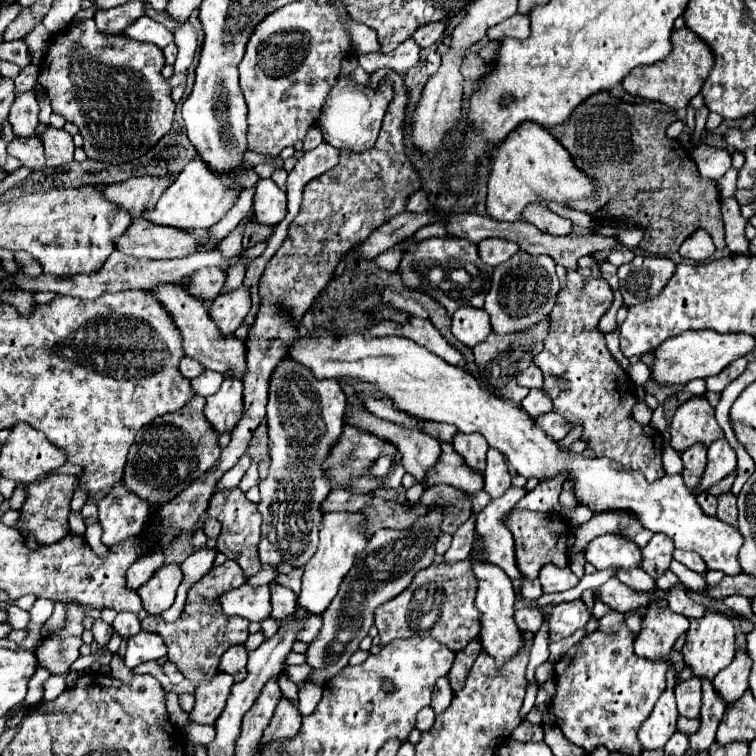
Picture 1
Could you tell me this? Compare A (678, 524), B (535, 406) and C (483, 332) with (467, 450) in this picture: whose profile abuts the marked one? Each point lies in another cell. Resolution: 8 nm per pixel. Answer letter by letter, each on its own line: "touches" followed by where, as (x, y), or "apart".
A: touches (479, 433)
B: apart
C: apart

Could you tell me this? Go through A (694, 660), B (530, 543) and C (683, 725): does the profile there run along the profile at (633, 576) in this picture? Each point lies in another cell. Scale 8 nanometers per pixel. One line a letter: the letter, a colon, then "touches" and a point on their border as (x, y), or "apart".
A: apart
B: apart
C: apart

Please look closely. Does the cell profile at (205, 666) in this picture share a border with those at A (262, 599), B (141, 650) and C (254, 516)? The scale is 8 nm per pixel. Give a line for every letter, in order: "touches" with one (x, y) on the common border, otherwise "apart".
A: touches (222, 607)
B: touches (160, 636)
C: touches (238, 566)

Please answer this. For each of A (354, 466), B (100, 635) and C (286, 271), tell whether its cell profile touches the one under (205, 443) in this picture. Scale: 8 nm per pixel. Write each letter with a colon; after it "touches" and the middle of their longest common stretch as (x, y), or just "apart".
A: apart
B: apart
C: touches (192, 481)

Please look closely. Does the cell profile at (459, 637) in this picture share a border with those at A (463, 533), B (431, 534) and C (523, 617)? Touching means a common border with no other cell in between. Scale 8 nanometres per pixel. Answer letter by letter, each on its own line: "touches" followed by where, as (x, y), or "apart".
A: touches (455, 560)
B: touches (398, 594)
C: apart

